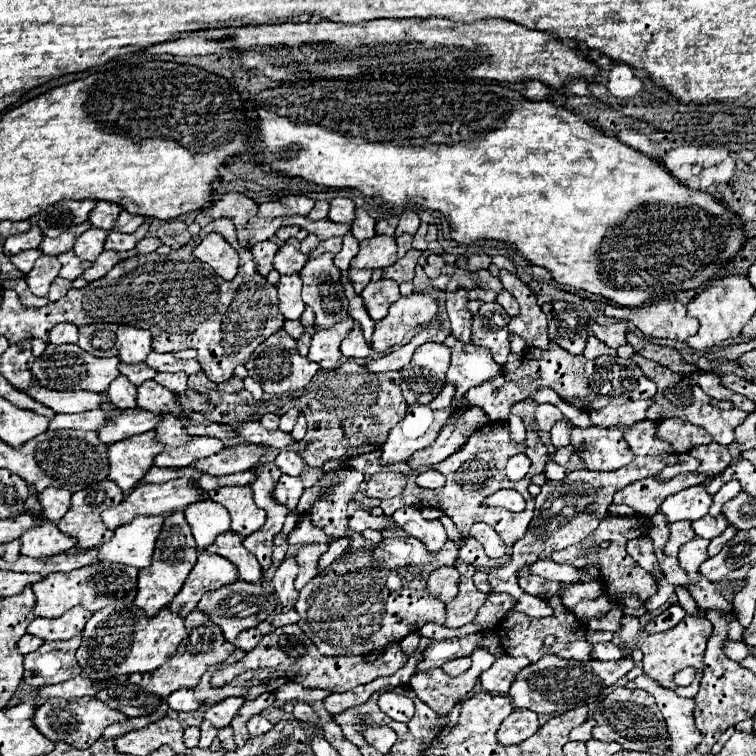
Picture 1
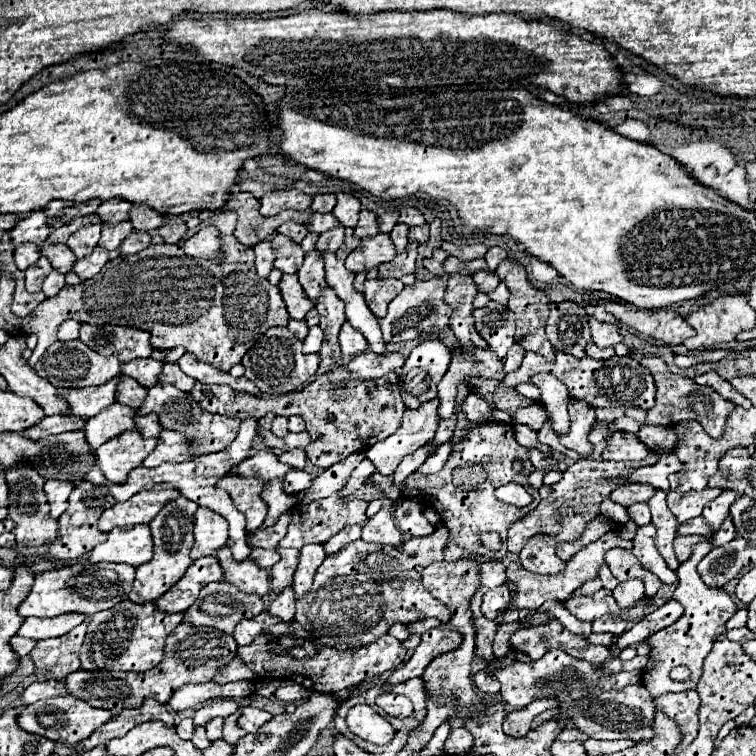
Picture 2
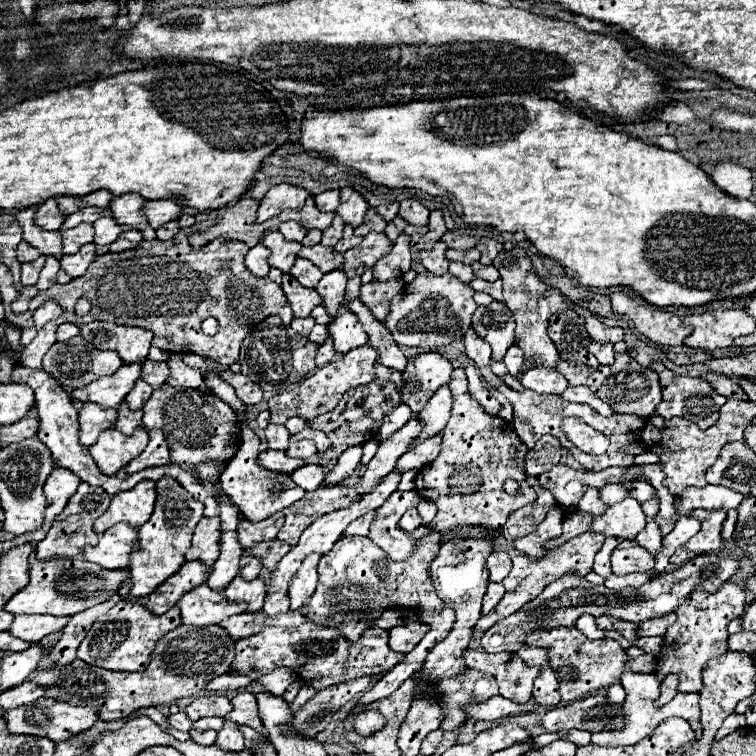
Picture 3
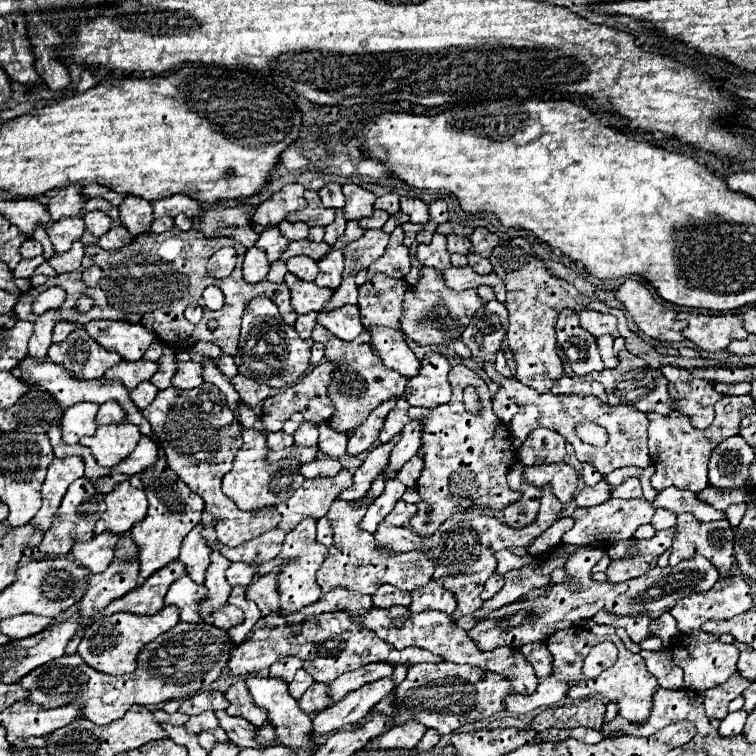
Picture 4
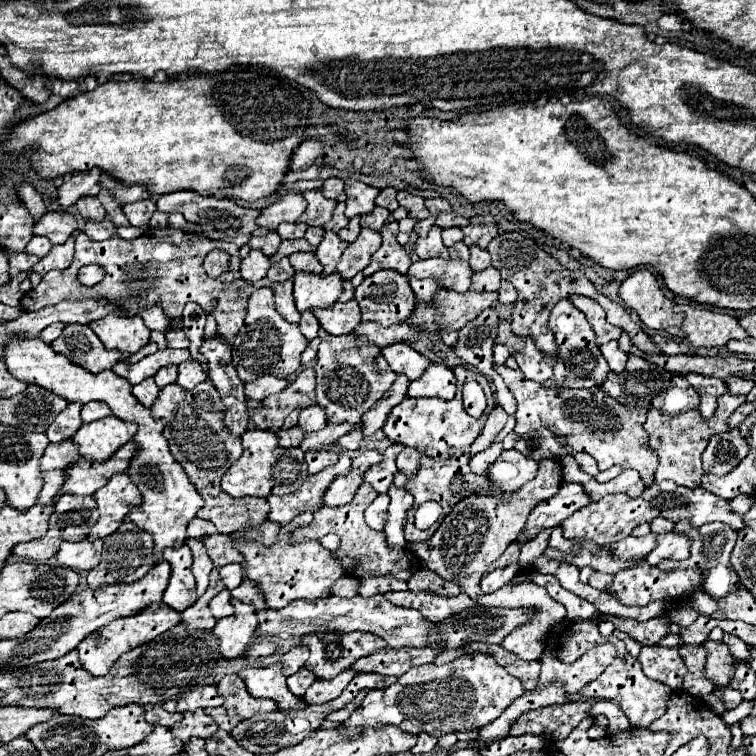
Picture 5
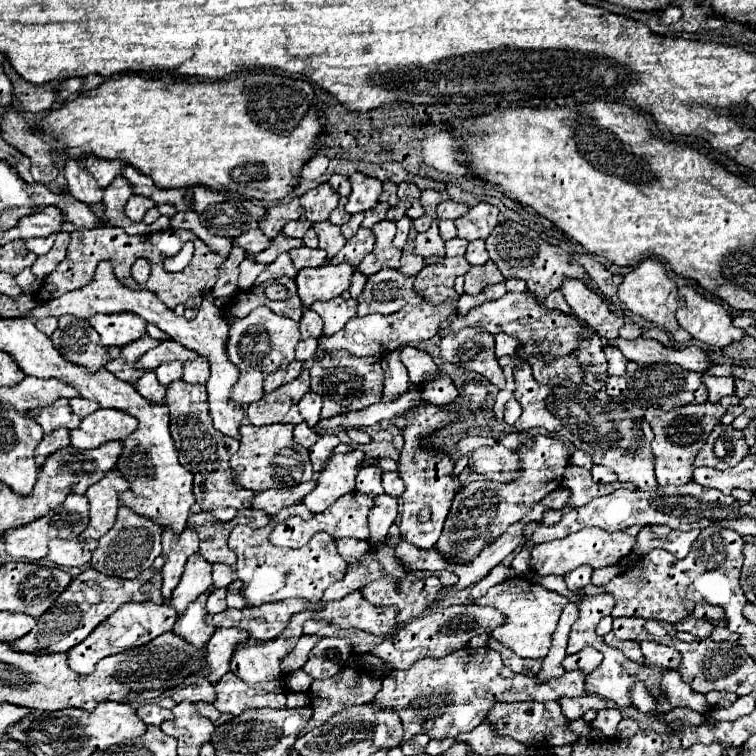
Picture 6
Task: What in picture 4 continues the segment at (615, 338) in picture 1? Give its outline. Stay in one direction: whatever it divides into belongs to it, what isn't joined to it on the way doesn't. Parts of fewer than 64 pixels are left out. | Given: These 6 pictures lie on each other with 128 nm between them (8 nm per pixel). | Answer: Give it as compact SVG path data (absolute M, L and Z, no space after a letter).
M582 310L578 312L580 316L580 324L596 338L610 334L612 338L618 338L618 330L616 330L616 318L612 314L602 314L596 310Z

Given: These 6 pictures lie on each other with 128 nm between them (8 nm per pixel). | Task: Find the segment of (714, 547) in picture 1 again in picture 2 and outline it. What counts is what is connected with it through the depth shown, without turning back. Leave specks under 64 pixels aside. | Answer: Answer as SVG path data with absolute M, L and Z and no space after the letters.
M728 516L728 518L722 522L720 530L712 536L712 544L714 544L714 546L722 546L724 542L730 542L730 540L734 540L734 538L736 538L736 530L734 530L732 518Z

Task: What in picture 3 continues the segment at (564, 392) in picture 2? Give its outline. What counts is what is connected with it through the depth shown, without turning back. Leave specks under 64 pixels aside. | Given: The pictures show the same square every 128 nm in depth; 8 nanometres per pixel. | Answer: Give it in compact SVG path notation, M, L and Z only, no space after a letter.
M522 248L502 250L494 258L494 266L500 272L500 278L504 282L504 302L516 320L514 342L516 342L516 346L520 346L524 350L524 364L528 364L528 370L524 370L520 376L520 384L538 394L562 394L564 388L568 386L568 380L556 370L560 356L558 356L554 342L548 338L548 322L550 322L552 314L560 314L560 312L574 308L572 302L560 292L560 288L546 286L540 280L530 258L526 256L526 252Z

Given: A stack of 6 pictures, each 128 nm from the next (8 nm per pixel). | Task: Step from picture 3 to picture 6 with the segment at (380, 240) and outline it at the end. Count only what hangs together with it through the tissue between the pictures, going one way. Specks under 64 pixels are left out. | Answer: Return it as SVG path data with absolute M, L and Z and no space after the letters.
M358 228L358 232L344 244L344 248L330 258L330 264L340 264L340 262L350 262L352 266L360 264L360 260L372 252L374 246L374 234L368 228Z

